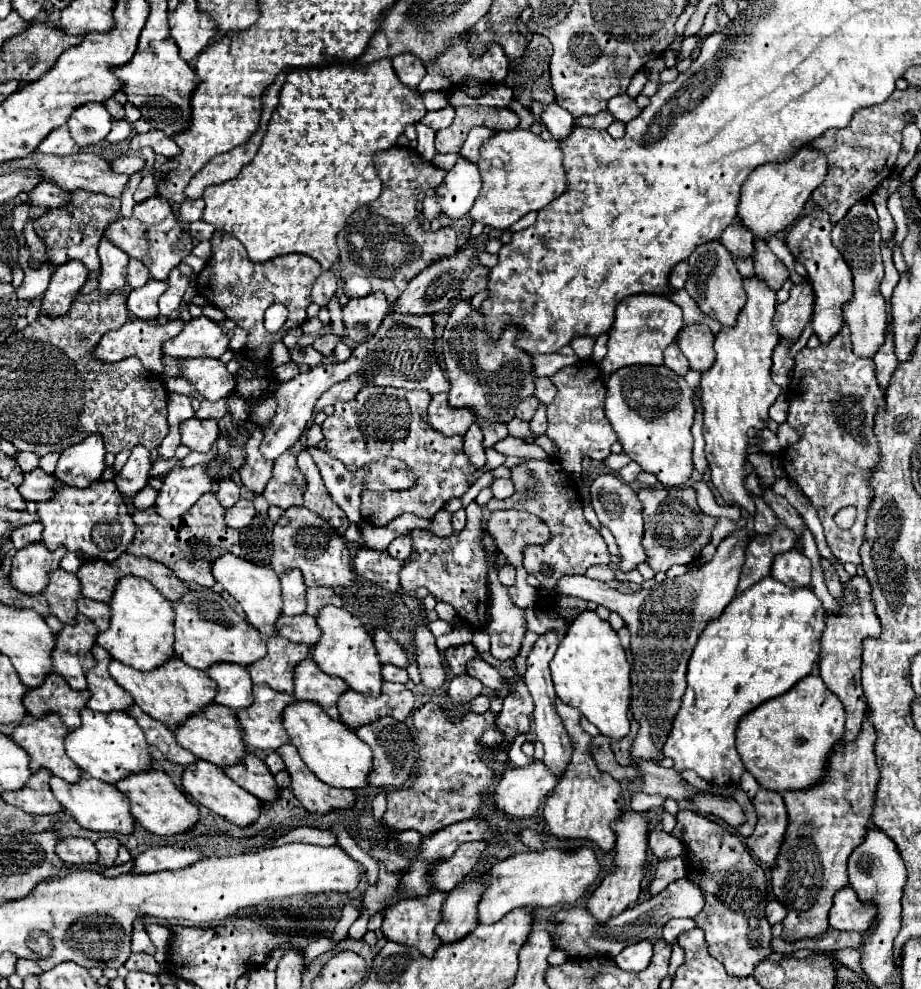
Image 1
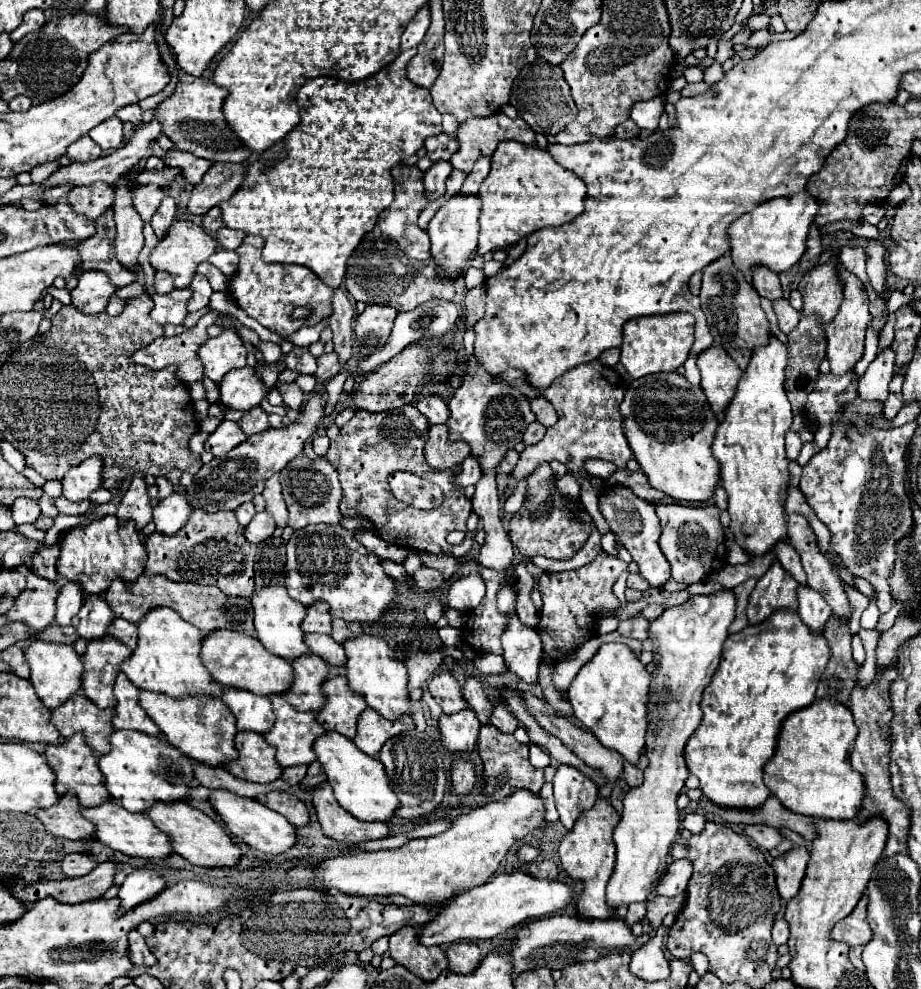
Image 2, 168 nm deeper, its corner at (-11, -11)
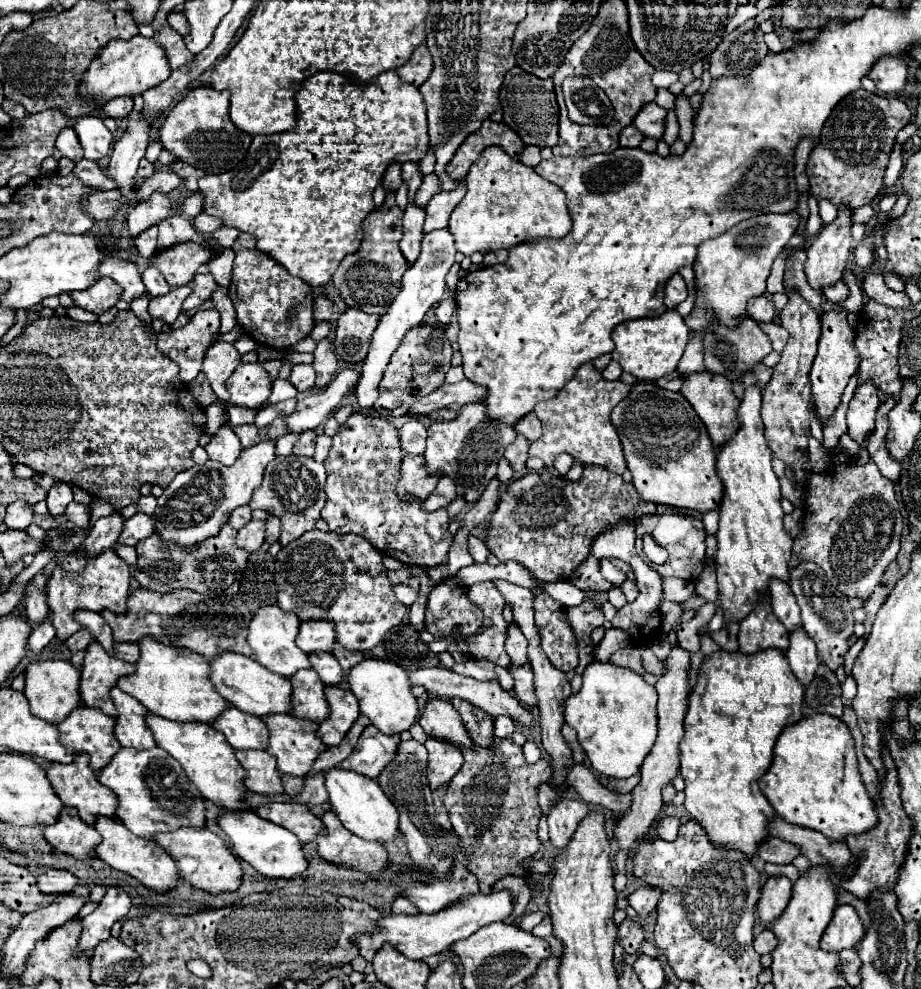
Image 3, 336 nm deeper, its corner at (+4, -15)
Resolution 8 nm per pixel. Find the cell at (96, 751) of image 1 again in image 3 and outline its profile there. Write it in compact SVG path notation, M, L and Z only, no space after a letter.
M152 747L144 751L120 749L112 761L100 769L98 779L112 789L118 799L116 817L134 833L152 839L160 831L172 831L182 825L204 827L204 801L194 783L186 777L182 765L164 749Z

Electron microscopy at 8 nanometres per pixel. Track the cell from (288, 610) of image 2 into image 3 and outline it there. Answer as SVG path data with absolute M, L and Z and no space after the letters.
M276 603L258 607L248 623L248 645L254 651L254 659L260 665L264 665L266 669L270 669L282 677L292 677L298 669L310 667L308 657L294 643L294 639L298 635L298 627L300 627L300 619L292 613L282 611Z

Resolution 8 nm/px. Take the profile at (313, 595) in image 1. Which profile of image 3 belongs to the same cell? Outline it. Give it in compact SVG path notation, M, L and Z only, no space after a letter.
M334 643L332 655L340 661L340 665L342 665L344 671L346 671L348 667L352 667L352 663L364 659L364 653L360 653L360 651L348 651L348 649L344 649L340 643Z

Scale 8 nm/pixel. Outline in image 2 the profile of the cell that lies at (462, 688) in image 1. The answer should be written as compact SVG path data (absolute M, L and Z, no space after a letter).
M463 709L455 715L441 715L439 719L439 733L443 747L457 755L457 753L471 753L477 743L479 733L479 719L471 709Z

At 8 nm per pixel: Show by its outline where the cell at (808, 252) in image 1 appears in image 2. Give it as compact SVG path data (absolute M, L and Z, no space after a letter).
M839 267L839 277L845 283L845 303L841 305L841 311L835 315L835 319L831 323L827 323L827 327L825 327L825 333L827 333L827 359L829 359L833 375L845 375L847 371L855 369L855 363L863 357L865 329L871 321L869 299L867 299L863 283L855 275L851 275L849 271L845 271L843 267Z

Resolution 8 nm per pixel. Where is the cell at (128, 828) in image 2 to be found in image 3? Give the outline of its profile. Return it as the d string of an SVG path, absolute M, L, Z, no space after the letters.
M102 815L96 817L94 829L102 835L102 843L96 847L96 857L100 857L104 863L108 863L110 867L114 867L118 871L124 871L124 873L136 877L140 883L144 883L152 891L164 893L164 891L176 887L176 883L178 883L176 863L172 861L172 857L168 857L168 853L156 841L136 837L118 819L102 817Z

